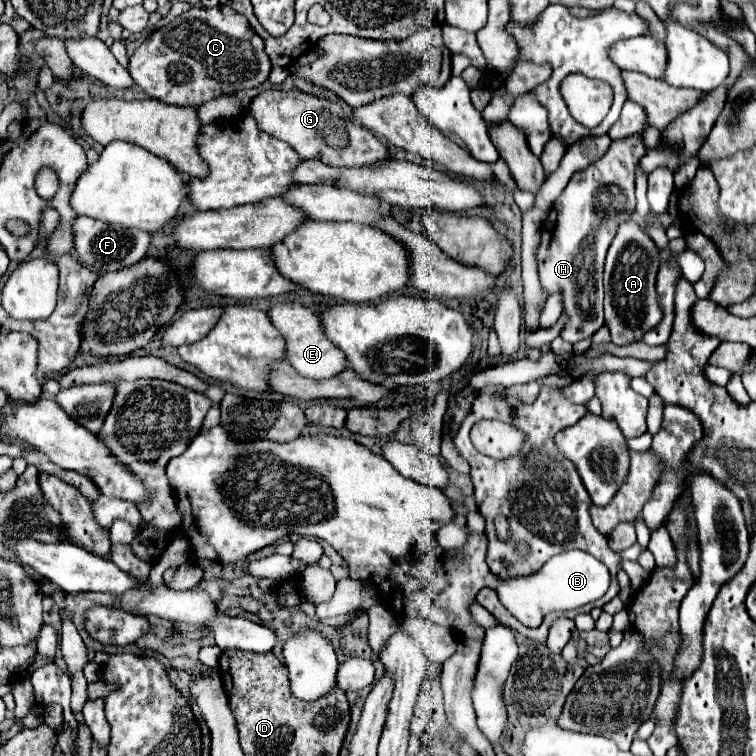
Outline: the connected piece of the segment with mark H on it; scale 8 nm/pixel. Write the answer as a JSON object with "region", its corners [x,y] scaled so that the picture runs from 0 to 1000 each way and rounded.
{"region":[[[849,177],[812,185],[794,212],[780,217],[775,225],[759,228],[751,246],[733,265],[728,283],[717,299],[717,320],[709,333],[712,368],[717,373],[717,381],[722,384],[722,392],[730,392],[735,386],[743,389],[743,415],[749,415],[749,426],[741,437],[741,447],[754,455],[786,444],[786,439],[799,431],[799,341],[807,320],[812,317],[812,307],[836,286],[841,275],[839,222],[852,204],[854,193],[849,188]]]}

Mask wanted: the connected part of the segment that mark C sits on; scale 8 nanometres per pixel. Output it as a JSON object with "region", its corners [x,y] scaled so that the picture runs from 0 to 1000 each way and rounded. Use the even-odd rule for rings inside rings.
{"region":[[[251,11],[230,24],[225,32],[204,40],[172,74],[175,106],[204,132],[230,140],[265,140],[291,124],[310,124],[325,116],[341,116],[357,98],[357,77],[349,69],[349,53],[331,37],[325,21],[317,21],[307,11]]]}

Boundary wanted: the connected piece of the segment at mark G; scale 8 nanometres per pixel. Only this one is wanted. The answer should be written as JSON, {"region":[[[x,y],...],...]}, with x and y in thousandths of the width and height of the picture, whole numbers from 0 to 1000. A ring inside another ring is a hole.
{"region":[[[349,119],[341,124],[331,148],[341,161],[341,169],[354,175],[362,183],[381,188],[402,212],[426,212],[437,220],[452,222],[479,222],[495,220],[500,214],[511,214],[513,196],[497,183],[489,172],[474,169],[455,148],[455,143],[431,130],[415,130],[410,124],[394,119]]]}

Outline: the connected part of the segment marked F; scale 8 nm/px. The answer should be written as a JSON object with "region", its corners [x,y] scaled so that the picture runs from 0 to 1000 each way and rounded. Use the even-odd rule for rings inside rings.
{"region":[[[106,286],[98,294],[98,333],[103,344],[122,357],[130,357],[135,362],[140,360],[153,360],[167,352],[180,349],[188,344],[196,333],[201,312],[196,307],[188,307],[183,302],[164,302],[156,296],[140,296],[135,291],[124,291],[116,286]]]}

